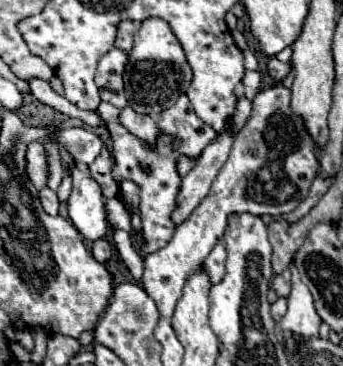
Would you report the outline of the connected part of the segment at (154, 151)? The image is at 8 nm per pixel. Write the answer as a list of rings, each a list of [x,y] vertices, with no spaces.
[[[180,95],[180,99],[176,101],[176,105],[172,105],[170,109],[162,111],[158,117],[158,129],[160,135],[152,145],[148,145],[146,141],[138,139],[136,135],[132,135],[130,131],[126,131],[120,123],[118,123],[118,109],[110,103],[100,103],[98,107],[100,117],[104,119],[110,135],[112,135],[112,143],[114,143],[114,167],[112,167],[112,177],[122,183],[122,181],[134,181],[138,185],[138,195],[140,195],[140,217],[142,217],[142,251],[148,255],[152,251],[162,249],[174,235],[176,231],[176,223],[172,223],[172,211],[176,209],[176,197],[180,191],[180,183],[182,177],[178,175],[176,169],[176,159],[180,155],[188,155],[188,157],[200,157],[202,149],[216,137],[216,131],[204,123],[192,109],[192,103],[186,95]]]

